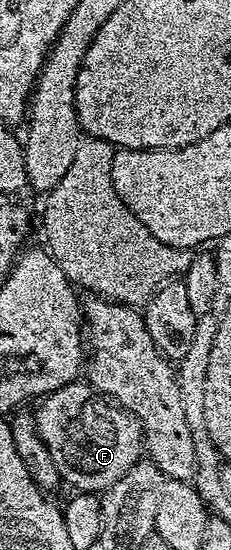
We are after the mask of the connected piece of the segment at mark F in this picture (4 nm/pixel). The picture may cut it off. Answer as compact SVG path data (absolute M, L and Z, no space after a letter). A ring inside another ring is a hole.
M88 382L64 385L46 394L40 405L33 417L39 436L51 453L62 480L78 492L104 492L141 459L143 432L139 420L110 403L107 397L93 393Z

